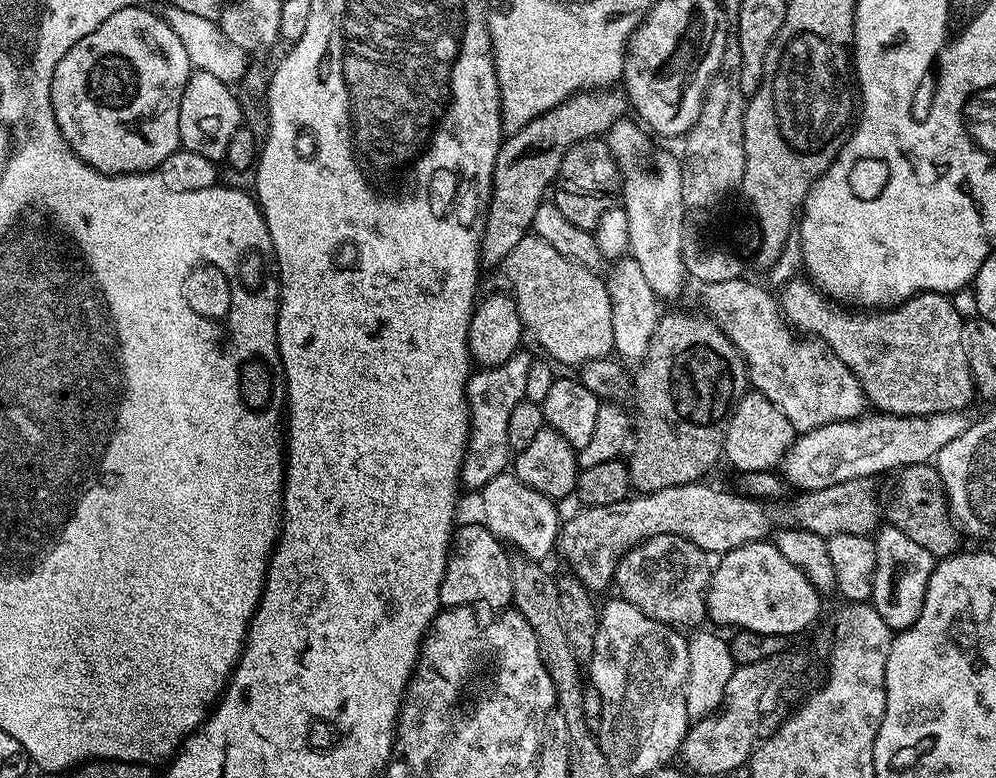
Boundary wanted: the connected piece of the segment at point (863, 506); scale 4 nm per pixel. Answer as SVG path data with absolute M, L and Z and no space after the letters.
M871 479L851 480L850 482L838 482L838 486L826 486L826 490L800 492L796 494L796 497L793 495L787 502L781 503L779 505L781 506L780 509L769 507L767 503L744 494L735 496L732 492L719 492L718 489L711 488L708 482L659 488L657 492L636 494L627 500L610 506L581 507L579 509L581 512L574 513L569 520L567 517L561 523L560 536L556 539L556 548L558 549L558 556L560 552L561 558L572 567L569 568L571 575L577 576L594 594L600 594L600 591L607 584L611 585L613 583L617 560L625 556L631 548L642 543L643 540L648 540L658 534L681 536L690 542L694 542L694 546L698 546L703 552L709 554L723 554L735 548L741 548L741 546L753 540L767 541L773 535L774 527L772 528L772 523L776 519L784 520L780 522L785 525L805 528L825 538L838 534L872 536L882 520L882 512L878 504L876 508L876 488L872 484L875 483Z

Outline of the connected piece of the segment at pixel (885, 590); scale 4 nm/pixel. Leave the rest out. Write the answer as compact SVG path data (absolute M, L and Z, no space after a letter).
M891 526L881 527L875 533L874 543L876 545L876 569L872 575L870 603L878 610L878 614L882 614L882 622L886 622L886 626L890 626L893 630L914 626L914 622L918 622L918 614L922 614L922 606L926 602L926 586L937 566L937 557L932 556L930 550L922 550L918 542L906 538L902 530Z

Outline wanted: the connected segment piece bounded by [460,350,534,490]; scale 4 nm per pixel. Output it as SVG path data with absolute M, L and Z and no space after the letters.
M521 350L509 360L493 368L473 371L464 388L468 395L468 449L464 451L464 461L460 467L460 483L465 489L479 490L498 474L509 467L513 455L506 429L510 426L510 413L514 406L522 402L526 394L526 374L530 374L533 353Z

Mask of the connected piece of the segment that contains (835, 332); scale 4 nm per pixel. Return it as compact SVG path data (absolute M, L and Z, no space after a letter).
M807 278L792 280L784 288L784 293L779 293L780 311L784 313L785 320L797 333L807 334L809 337L822 340L836 355L842 358L842 362L850 369L857 378L860 379L860 389L864 391L867 403L872 404L877 413L889 416L930 416L932 414L942 414L943 412L962 412L969 407L972 396L977 395L977 390L972 385L972 375L970 366L966 362L966 350L962 348L962 326L964 320L955 309L953 301L943 292L920 292L917 296L911 296L909 300L902 304L897 304L894 308L883 310L845 310L839 303L833 302L823 292L819 291L815 284Z

